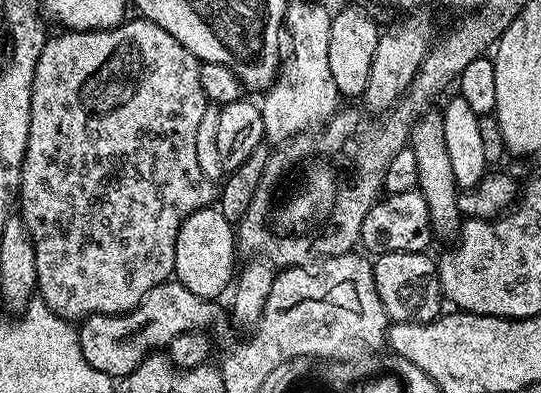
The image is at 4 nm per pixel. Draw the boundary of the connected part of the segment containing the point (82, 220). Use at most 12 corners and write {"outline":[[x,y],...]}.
{"outline":[[48,37],[17,203],[57,316],[130,314],[212,205],[201,63]]}

